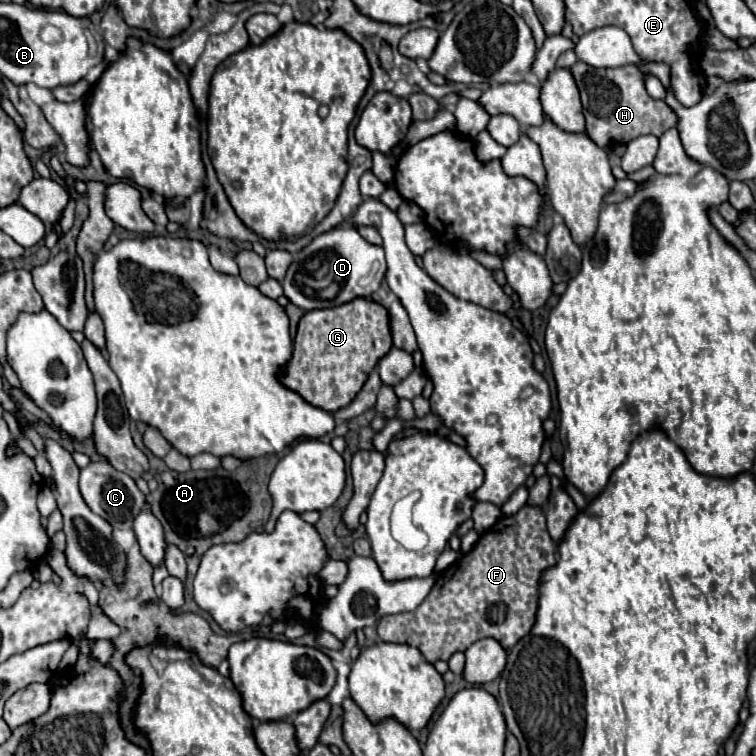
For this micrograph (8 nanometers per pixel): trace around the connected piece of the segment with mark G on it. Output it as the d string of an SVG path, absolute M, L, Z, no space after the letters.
M370 299L308 311L298 323L292 359L278 371L278 379L310 405L336 413L356 397L376 361L384 357L390 347L388 311Z

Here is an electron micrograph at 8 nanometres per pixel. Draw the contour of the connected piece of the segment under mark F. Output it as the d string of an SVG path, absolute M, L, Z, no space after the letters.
M524 505L516 515L502 515L500 521L488 533L482 533L474 549L458 559L452 567L436 577L436 583L428 597L410 613L386 615L378 621L378 635L388 643L408 643L420 649L428 663L438 659L448 661L452 653L468 649L478 639L492 637L506 651L512 649L534 625L538 609L538 579L542 569L556 563L556 543L546 529L546 517L542 507Z

